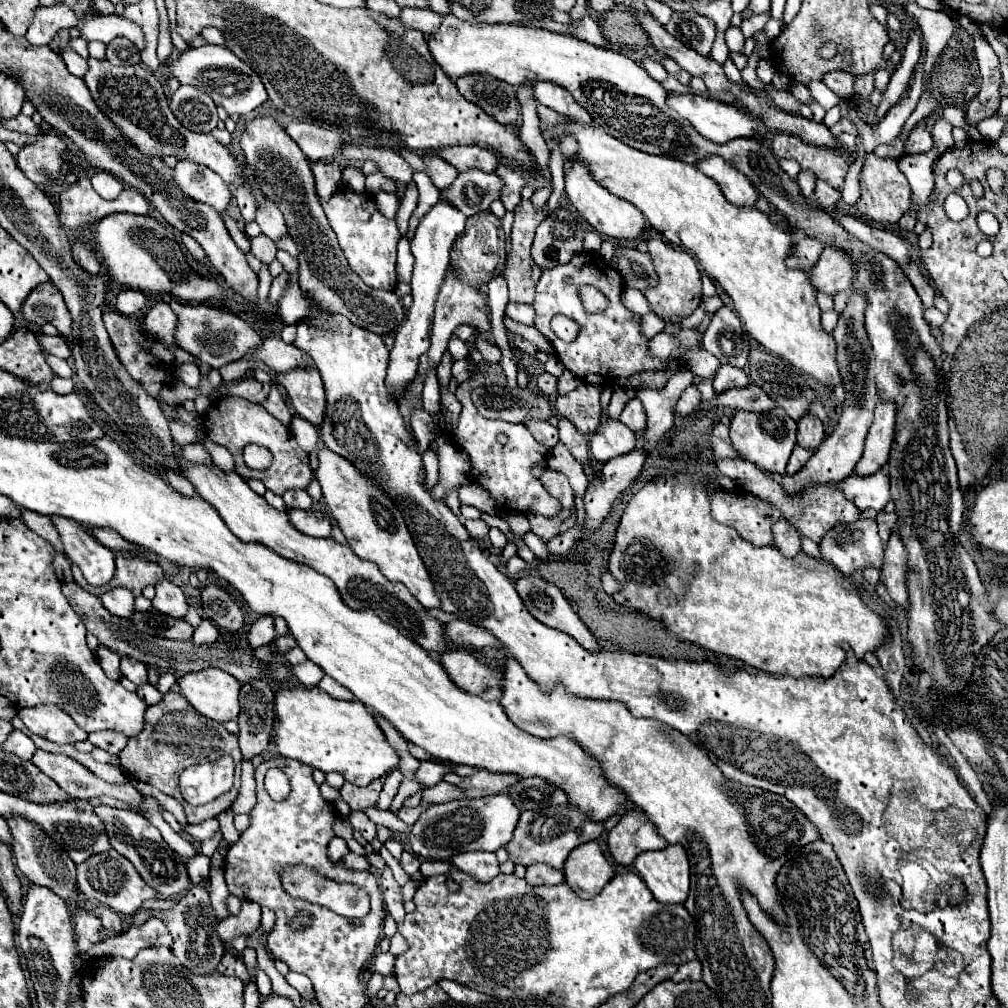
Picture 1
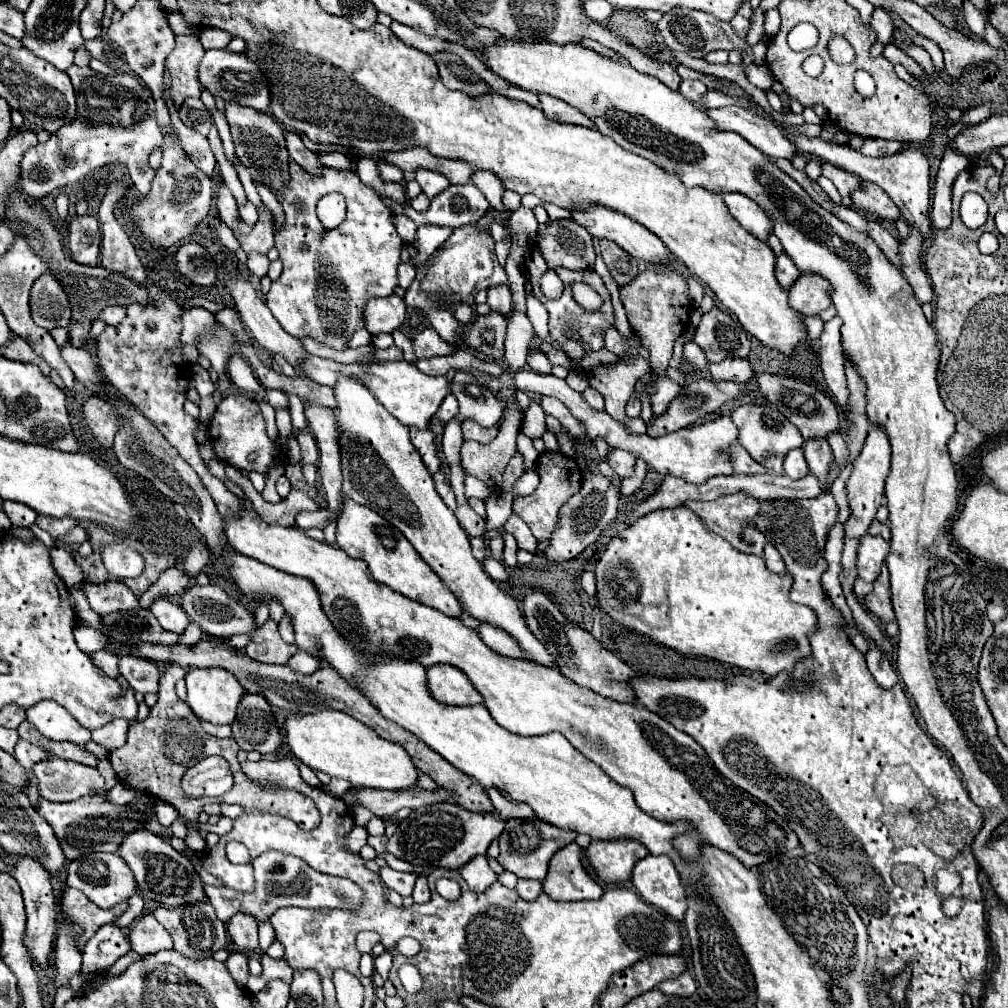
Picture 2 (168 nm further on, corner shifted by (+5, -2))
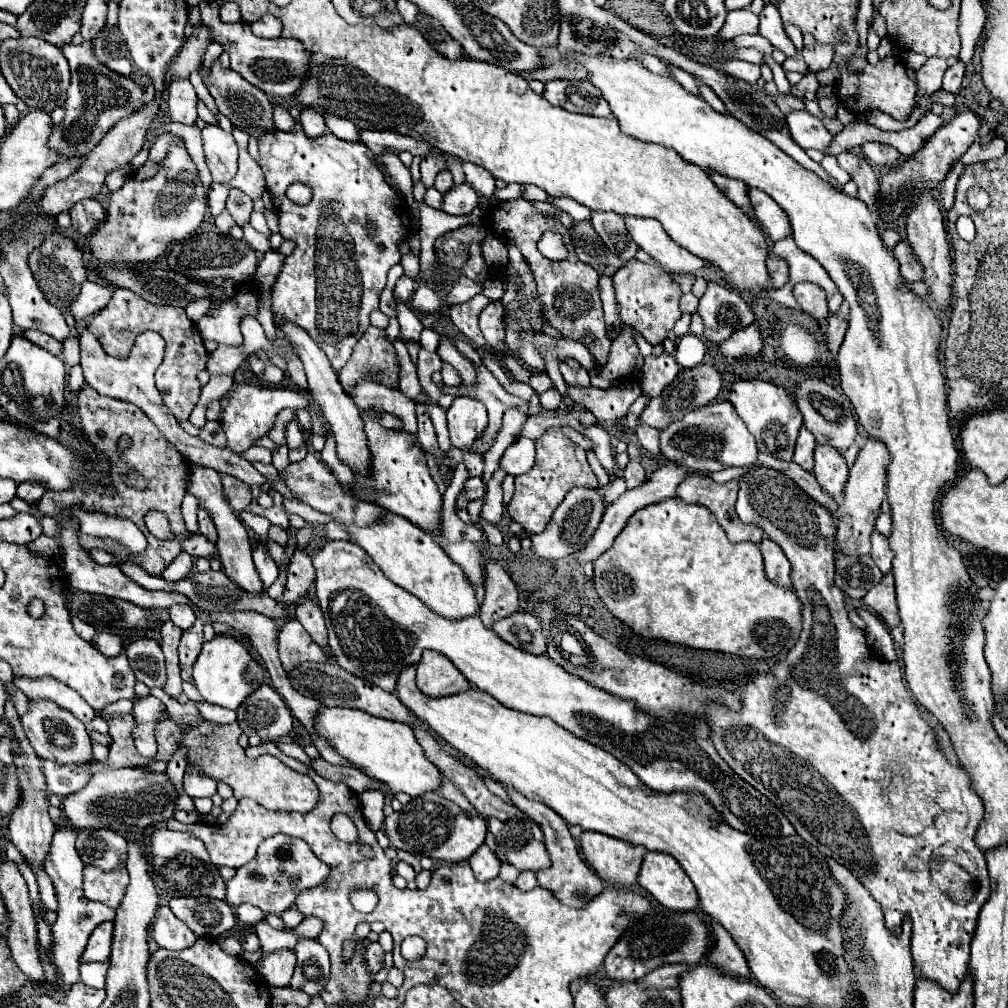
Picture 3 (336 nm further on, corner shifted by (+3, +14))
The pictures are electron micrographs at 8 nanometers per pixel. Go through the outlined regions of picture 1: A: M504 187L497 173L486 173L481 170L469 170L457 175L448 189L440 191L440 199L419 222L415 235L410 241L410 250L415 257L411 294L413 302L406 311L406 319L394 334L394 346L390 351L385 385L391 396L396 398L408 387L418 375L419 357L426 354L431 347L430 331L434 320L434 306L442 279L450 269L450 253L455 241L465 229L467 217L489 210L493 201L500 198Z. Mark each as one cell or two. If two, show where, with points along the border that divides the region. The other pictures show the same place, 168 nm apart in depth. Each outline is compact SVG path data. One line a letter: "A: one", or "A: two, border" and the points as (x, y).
A: two, border (440, 199), (445, 198), (466, 217)

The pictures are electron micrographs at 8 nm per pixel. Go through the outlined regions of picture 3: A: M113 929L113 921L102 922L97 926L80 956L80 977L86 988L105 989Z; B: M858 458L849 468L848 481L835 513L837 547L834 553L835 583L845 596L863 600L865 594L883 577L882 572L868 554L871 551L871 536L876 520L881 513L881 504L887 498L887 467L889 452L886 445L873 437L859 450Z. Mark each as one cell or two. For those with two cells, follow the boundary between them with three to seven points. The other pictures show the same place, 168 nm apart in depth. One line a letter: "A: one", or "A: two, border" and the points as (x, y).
A: two, border (108, 961), (94, 961), (81, 963)
B: two, border (837, 547), (849, 555), (867, 554)

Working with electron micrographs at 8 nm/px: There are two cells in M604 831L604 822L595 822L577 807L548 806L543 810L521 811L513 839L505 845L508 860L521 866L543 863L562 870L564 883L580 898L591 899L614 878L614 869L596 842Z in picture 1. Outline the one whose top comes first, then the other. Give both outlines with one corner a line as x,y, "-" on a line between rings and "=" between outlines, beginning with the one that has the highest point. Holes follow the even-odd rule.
565,805
548,806
543,810
521,811
513,839
505,845
508,860
521,866
543,863
562,870
565,860
577,846
596,841
604,831
604,822
595,822
577,807
=
596,841
577,846
562,868
564,883
580,898
591,899
614,878
614,869

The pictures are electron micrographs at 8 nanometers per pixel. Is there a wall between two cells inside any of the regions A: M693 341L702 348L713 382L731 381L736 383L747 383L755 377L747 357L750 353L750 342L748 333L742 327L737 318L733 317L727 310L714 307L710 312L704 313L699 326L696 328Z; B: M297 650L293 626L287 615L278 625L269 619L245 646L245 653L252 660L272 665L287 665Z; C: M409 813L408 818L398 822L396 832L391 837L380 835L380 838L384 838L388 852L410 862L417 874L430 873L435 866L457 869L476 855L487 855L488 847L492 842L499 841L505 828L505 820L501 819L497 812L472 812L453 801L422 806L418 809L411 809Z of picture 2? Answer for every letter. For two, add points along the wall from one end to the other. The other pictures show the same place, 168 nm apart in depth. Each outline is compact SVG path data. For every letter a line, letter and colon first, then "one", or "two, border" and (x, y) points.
A: two, border (746, 359), (727, 358), (709, 363)
B: two, border (278, 625), (279, 635), (286, 642), (294, 644)
C: one

